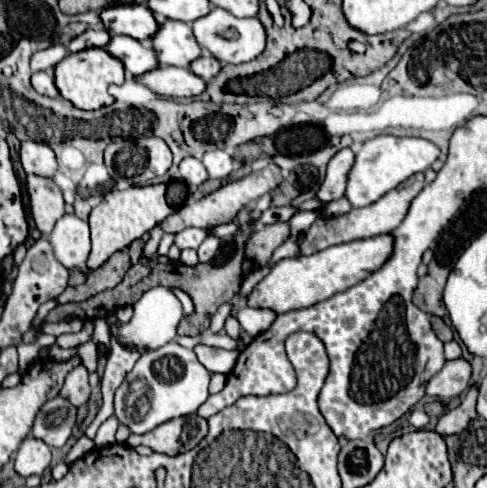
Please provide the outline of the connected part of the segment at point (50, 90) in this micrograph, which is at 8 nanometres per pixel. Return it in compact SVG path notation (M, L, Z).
M37 72L37 74L33 74L31 76L31 84L43 96L51 96L51 98L59 96L59 90L55 86L55 76L49 74L49 72Z

